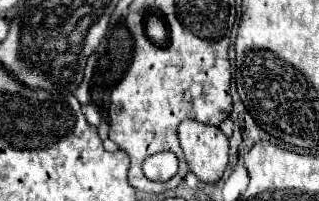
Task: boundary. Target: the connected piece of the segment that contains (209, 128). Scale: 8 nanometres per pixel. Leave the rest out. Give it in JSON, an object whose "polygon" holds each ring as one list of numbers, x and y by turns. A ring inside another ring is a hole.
{"polygon":[[185,119,177,127,177,137,187,165,199,181,215,183,223,177,229,161,229,139,219,127]]}

